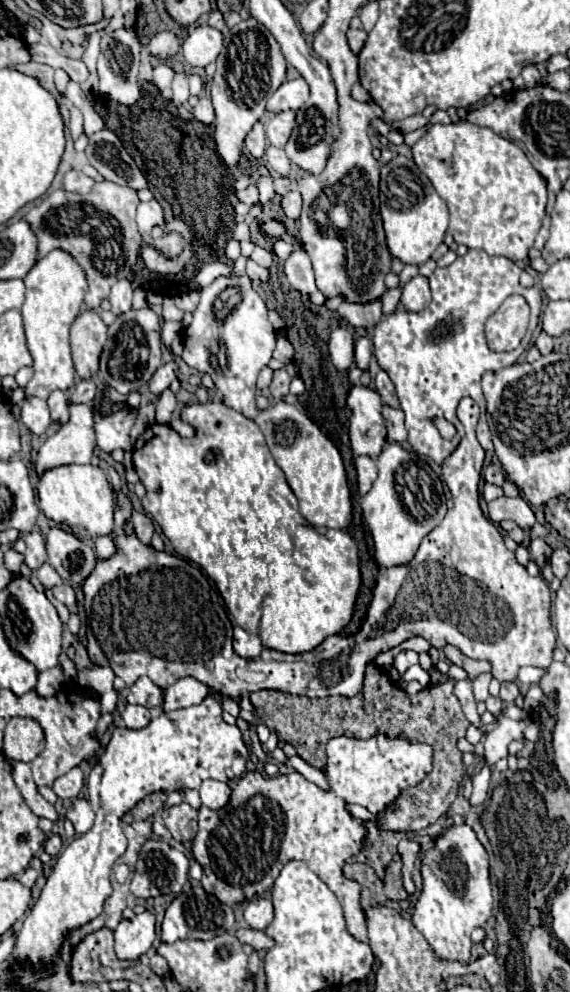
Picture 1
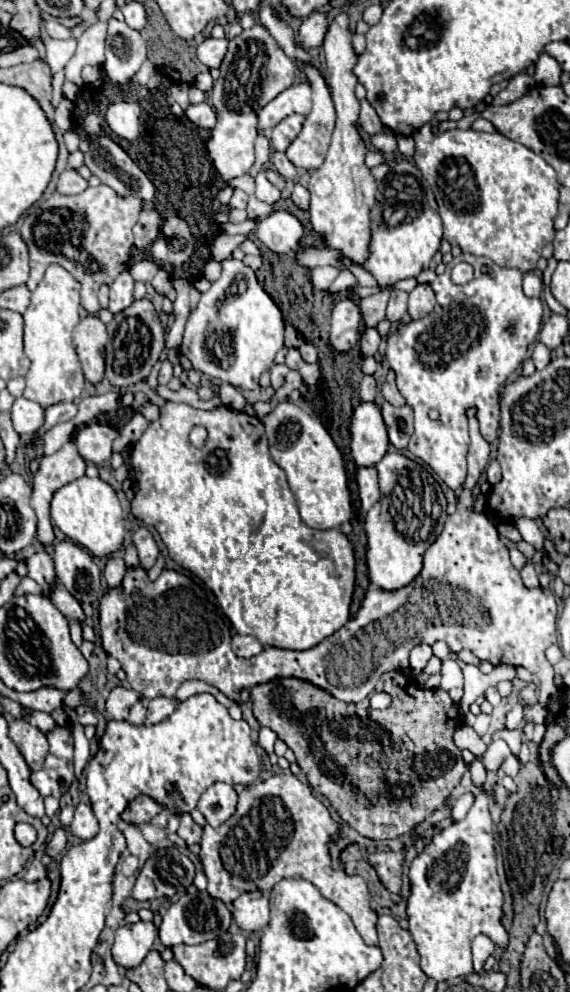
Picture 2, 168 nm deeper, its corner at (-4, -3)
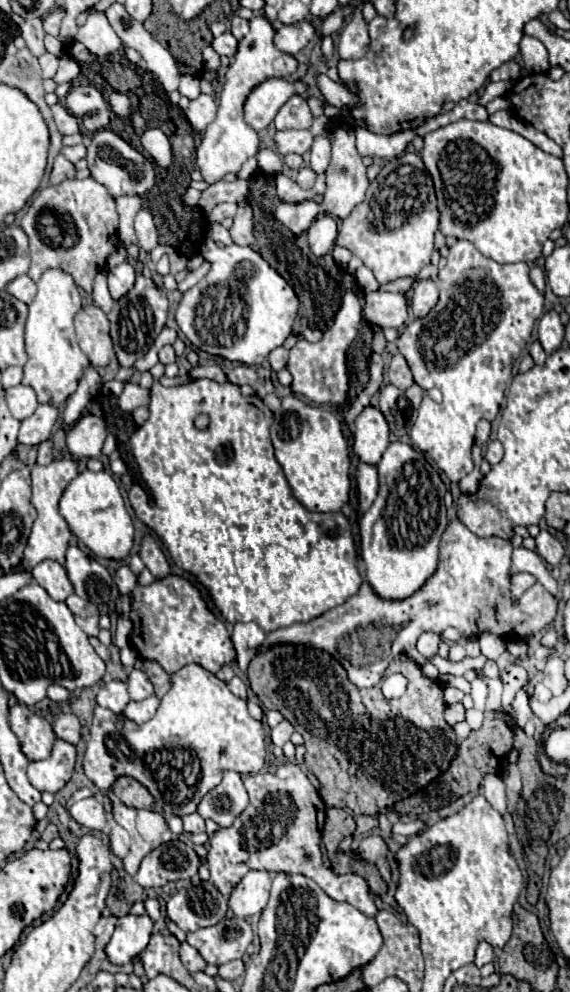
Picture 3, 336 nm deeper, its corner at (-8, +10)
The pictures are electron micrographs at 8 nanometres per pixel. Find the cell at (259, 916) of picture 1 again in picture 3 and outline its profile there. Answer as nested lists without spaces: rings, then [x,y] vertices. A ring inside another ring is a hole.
[[[248,871],[230,895],[230,909],[236,917],[258,915],[268,901],[272,877],[268,871]]]

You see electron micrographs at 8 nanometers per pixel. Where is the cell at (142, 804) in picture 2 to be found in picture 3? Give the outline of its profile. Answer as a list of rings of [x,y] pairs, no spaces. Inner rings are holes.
[[[118,777],[112,785],[112,793],[128,807],[134,809],[148,809],[154,805],[154,797],[148,793],[148,789],[138,783],[134,777]]]

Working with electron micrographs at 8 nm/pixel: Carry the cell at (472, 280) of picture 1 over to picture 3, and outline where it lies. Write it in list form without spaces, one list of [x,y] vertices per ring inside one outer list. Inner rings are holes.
[[[456,241],[456,245],[450,247],[448,261],[440,269],[436,285],[440,289],[440,301],[426,317],[414,319],[400,333],[398,349],[410,365],[416,385],[420,385],[424,391],[438,387],[444,395],[442,403],[422,399],[418,419],[410,431],[412,445],[428,453],[446,473],[446,477],[452,483],[458,483],[474,469],[470,449],[474,445],[476,423],[480,419],[494,421],[494,417],[498,415],[506,385],[512,379],[514,361],[526,349],[526,343],[532,335],[532,327],[536,319],[544,313],[544,295],[530,281],[530,267],[526,263],[500,265],[484,257],[468,241]]]

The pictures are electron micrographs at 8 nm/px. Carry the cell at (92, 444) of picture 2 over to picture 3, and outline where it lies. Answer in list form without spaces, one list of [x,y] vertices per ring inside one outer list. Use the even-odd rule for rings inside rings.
[[[82,415],[74,427],[66,433],[66,449],[72,457],[100,457],[102,443],[108,431],[100,417],[96,415]]]

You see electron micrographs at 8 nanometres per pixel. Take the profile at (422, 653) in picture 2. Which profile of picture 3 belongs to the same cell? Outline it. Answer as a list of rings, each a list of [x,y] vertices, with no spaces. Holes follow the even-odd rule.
[[[422,633],[422,637],[418,639],[418,651],[426,657],[426,659],[434,659],[438,653],[438,645],[440,645],[440,635],[436,633]]]

